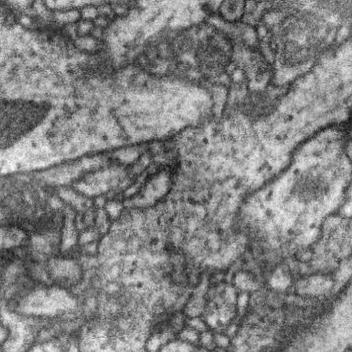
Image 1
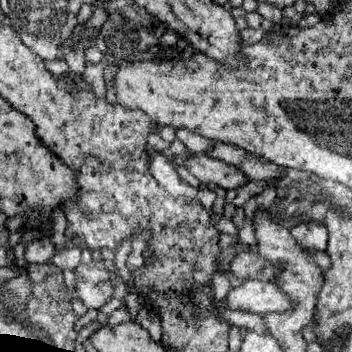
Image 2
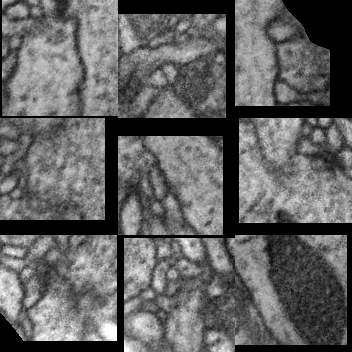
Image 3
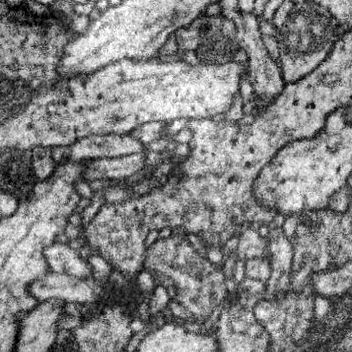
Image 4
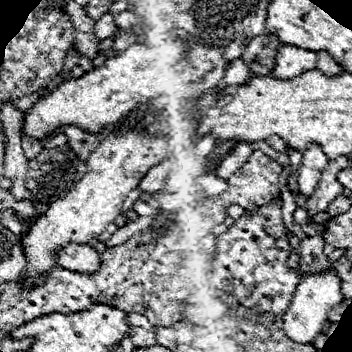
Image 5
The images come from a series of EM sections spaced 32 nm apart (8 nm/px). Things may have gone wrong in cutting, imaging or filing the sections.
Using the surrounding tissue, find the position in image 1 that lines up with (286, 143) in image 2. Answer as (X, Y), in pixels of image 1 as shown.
(39, 146)

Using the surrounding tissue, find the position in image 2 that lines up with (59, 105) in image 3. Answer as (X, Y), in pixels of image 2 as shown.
(37, 162)

